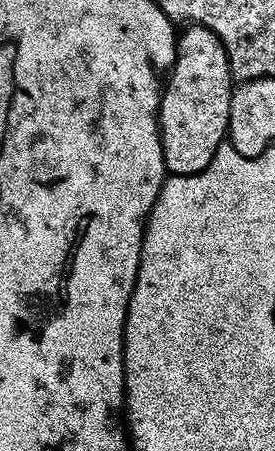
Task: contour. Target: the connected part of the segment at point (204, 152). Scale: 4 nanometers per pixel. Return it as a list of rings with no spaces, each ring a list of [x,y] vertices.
[[[188,25],[176,39],[176,56],[159,102],[159,135],[162,160],[168,175],[197,175],[211,162],[228,135],[233,89],[227,49],[204,26]]]

